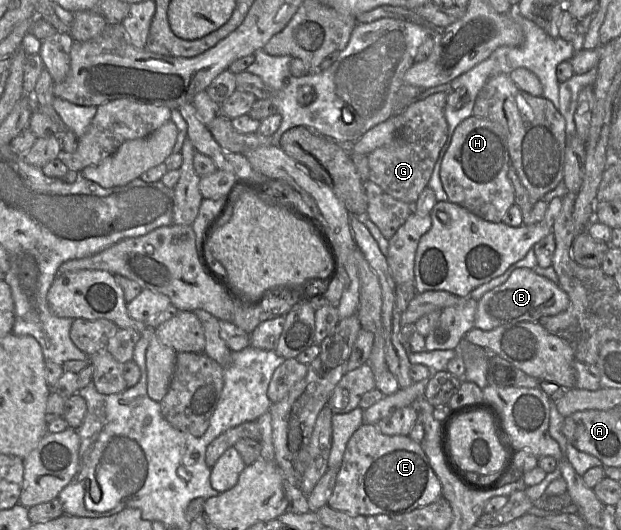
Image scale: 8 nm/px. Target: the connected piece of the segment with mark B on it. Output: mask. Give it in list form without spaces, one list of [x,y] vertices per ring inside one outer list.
[[[516,268],[503,284],[488,291],[477,300],[474,327],[491,330],[508,323],[538,322],[542,317],[554,316],[565,311],[569,304],[569,296],[558,283],[536,274],[533,269]]]

